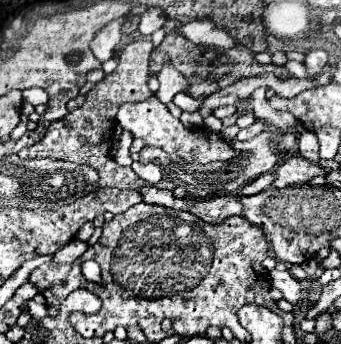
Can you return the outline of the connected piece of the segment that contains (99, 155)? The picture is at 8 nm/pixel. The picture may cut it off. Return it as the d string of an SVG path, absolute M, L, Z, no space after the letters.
M152 40L130 42L118 56L118 68L112 74L104 76L86 94L86 102L80 108L76 108L74 112L68 112L62 120L52 122L48 126L46 134L42 136L42 140L30 148L20 150L18 156L20 158L52 158L52 160L68 160L68 162L76 162L76 164L88 164L100 174L98 184L102 188L112 186L112 188L138 190L140 186L144 186L144 180L140 180L132 168L124 168L124 166L116 164L116 160L112 160L110 148L112 148L112 132L116 126L118 108L126 102L140 102L140 100L154 96L154 92L148 88L148 76L150 76L148 58L150 58L152 46L154 46Z

